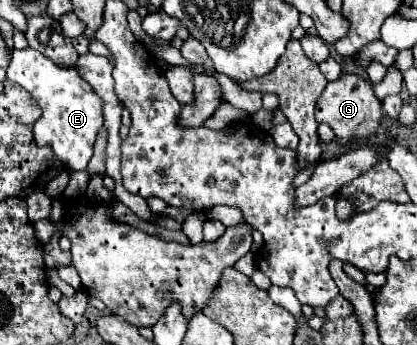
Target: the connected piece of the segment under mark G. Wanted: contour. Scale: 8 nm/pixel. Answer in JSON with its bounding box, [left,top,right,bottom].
[315,73,381,143]

